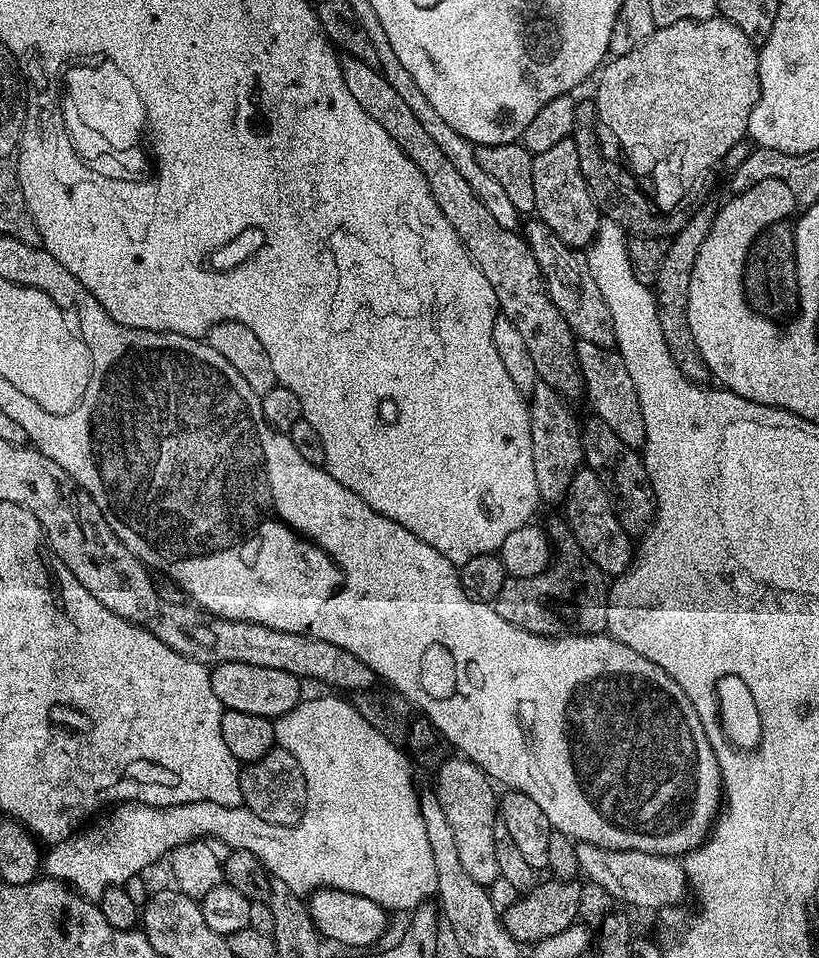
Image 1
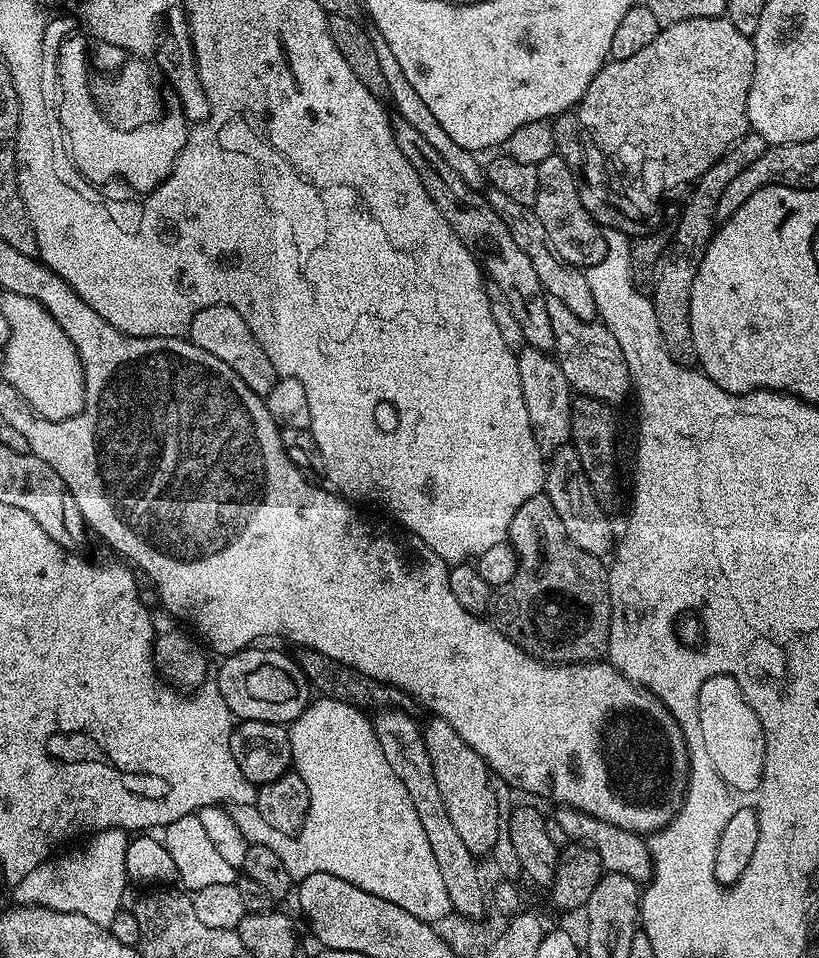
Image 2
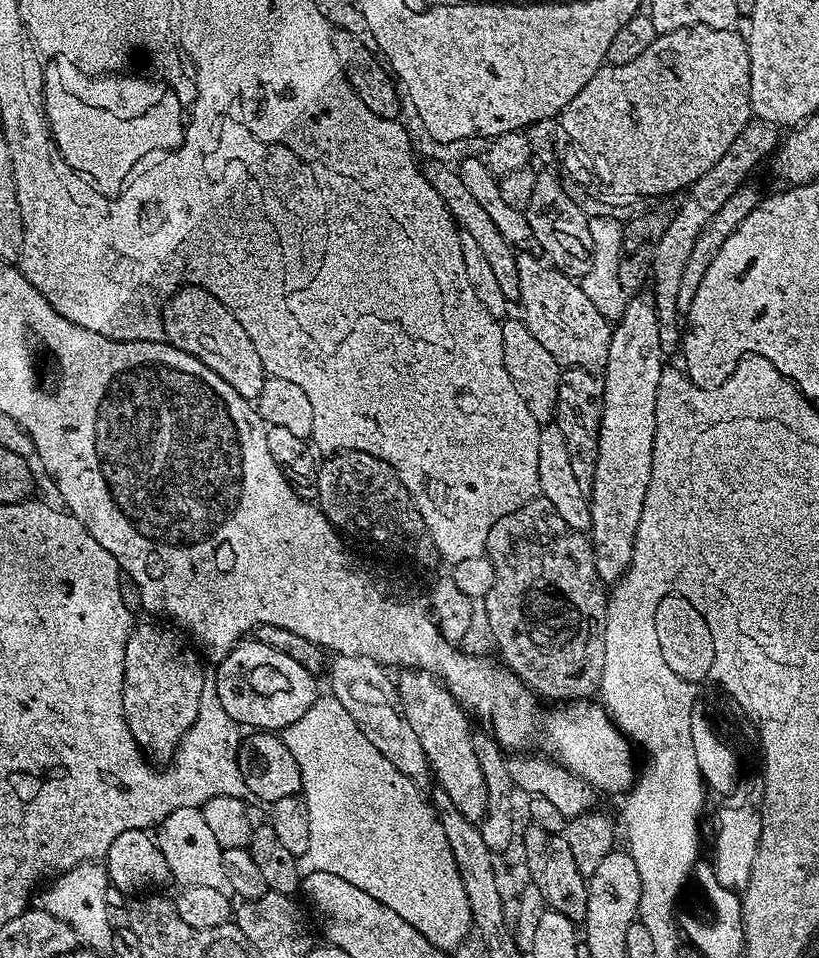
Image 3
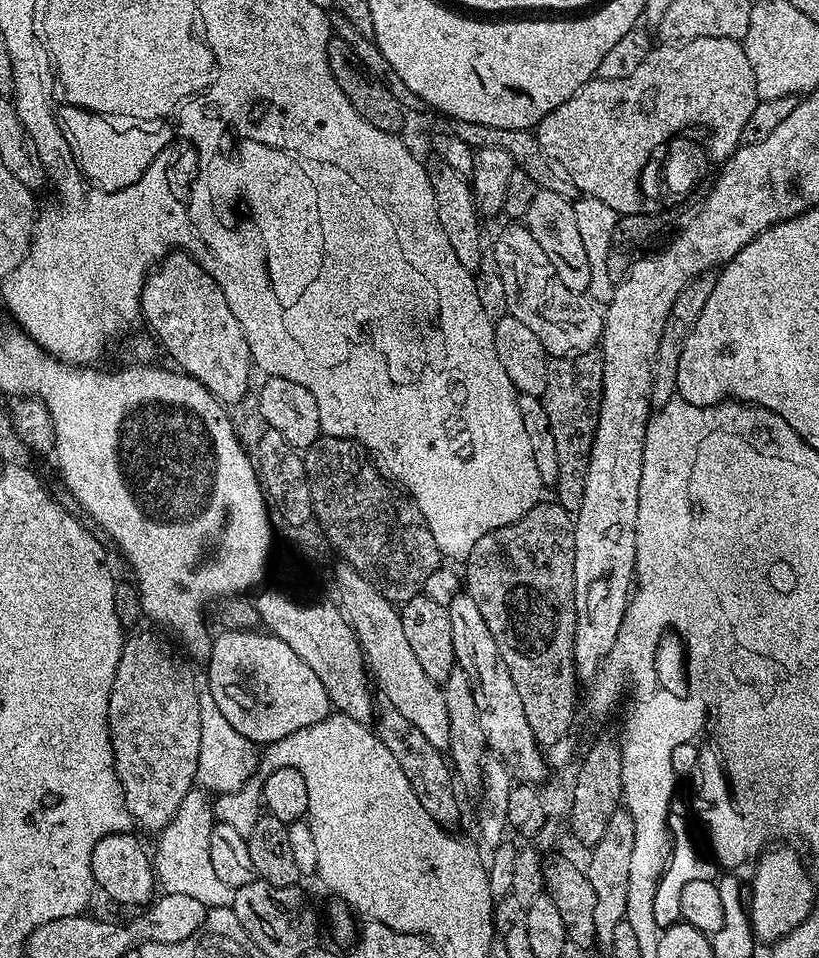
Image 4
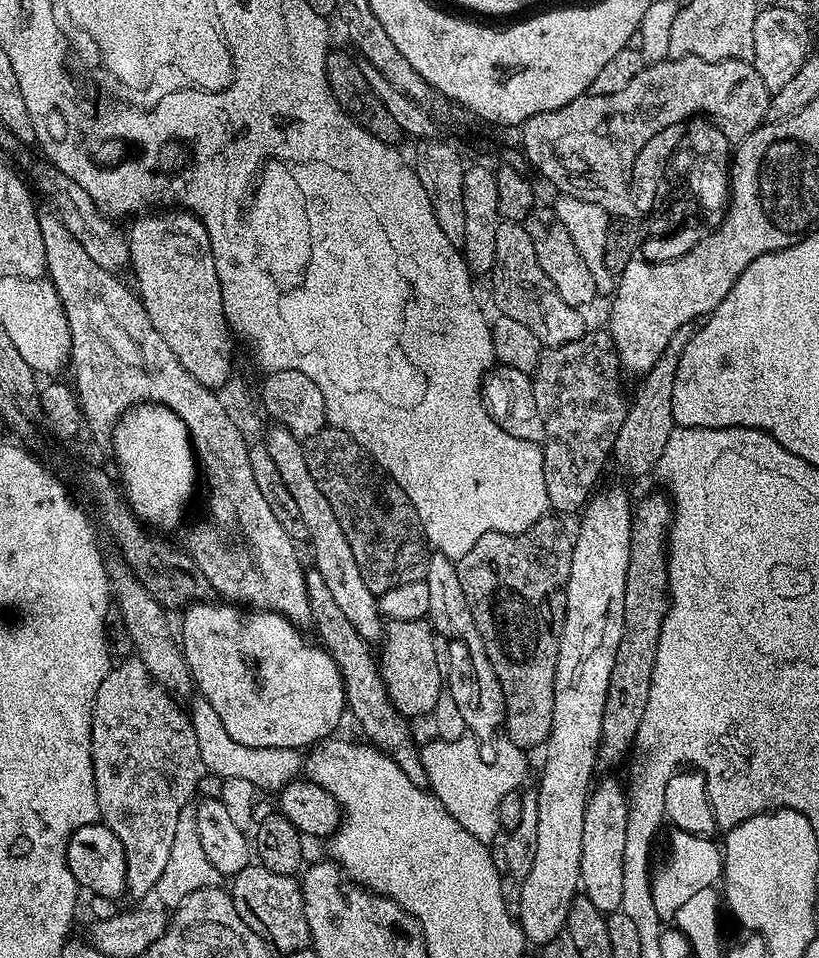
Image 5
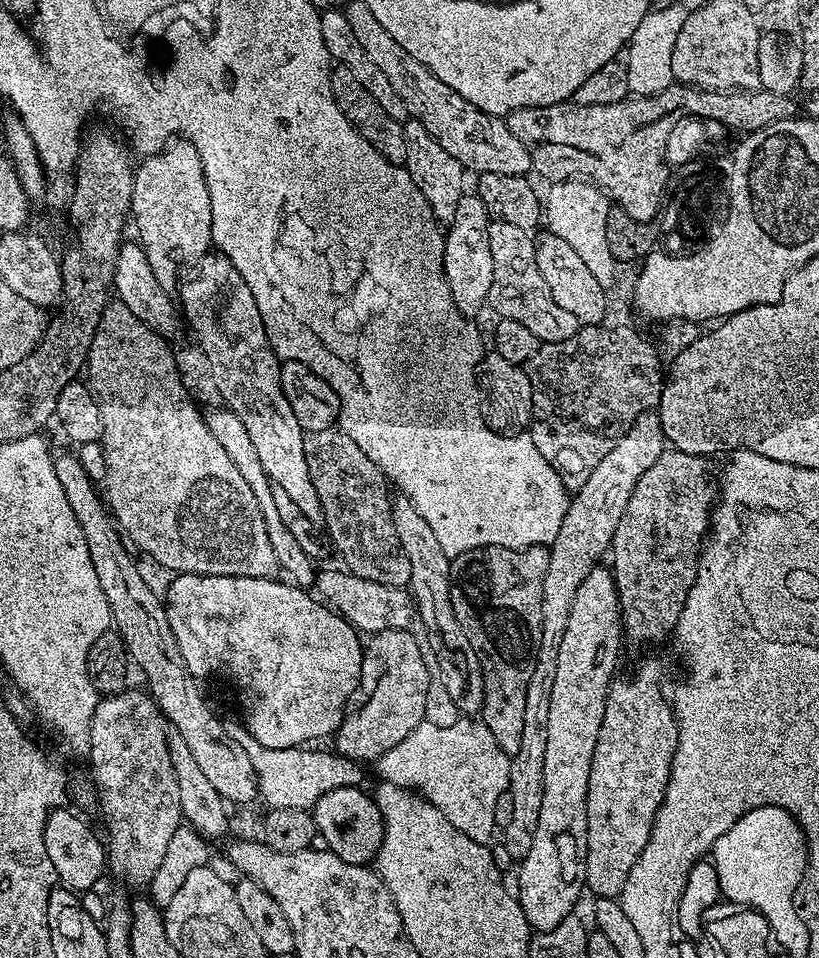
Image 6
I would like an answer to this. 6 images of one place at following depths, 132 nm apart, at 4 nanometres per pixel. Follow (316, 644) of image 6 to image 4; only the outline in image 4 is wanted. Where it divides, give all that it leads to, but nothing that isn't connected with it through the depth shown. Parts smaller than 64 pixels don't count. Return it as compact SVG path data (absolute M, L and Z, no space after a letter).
M264 630L255 632L221 631L212 641L212 653L206 661L208 668L208 685L206 691L214 694L214 702L218 702L218 710L226 717L226 722L238 730L246 738L250 738L257 746L267 746L278 742L278 738L286 738L296 730L302 730L314 722L322 722L330 714L330 705L326 686L318 682L318 677L286 642Z

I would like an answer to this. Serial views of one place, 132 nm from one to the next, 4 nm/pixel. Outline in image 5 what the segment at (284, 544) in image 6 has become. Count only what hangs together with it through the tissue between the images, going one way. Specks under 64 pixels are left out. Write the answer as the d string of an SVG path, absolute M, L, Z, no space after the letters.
M309 567L305 571L304 581L306 594L310 598L311 623L316 626L316 632L320 635L319 643L324 651L330 654L330 658L338 666L341 678L344 679L344 699L350 716L360 723L361 730L369 736L367 739L385 756L389 756L400 767L402 774L410 778L410 782L427 785L427 772L423 768L421 749L412 737L412 728L408 725L411 723L396 709L390 698L384 679L380 677L377 657L368 649L371 648L369 641L362 639L358 630L350 626L350 618L346 618L346 613L339 608L316 567Z

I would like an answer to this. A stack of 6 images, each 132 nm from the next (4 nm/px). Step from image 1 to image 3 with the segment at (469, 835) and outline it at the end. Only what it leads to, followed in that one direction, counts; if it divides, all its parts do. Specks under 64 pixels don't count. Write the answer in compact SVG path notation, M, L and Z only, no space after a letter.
M404 670L399 675L395 677L395 682L398 698L402 702L402 714L406 714L422 750L426 750L428 767L435 783L443 792L450 794L450 802L454 802L462 818L473 822L483 820L488 795L486 782L482 778L482 766L474 754L474 728L468 725L468 713L432 673Z

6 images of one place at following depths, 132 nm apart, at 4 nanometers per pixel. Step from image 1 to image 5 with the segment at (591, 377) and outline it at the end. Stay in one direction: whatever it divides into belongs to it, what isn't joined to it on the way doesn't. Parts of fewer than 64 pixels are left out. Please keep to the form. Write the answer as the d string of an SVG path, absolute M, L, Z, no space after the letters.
M500 221L496 239L496 266L492 278L492 292L496 295L499 311L514 318L514 322L522 322L522 326L527 326L538 337L541 345L553 348L584 336L586 325L580 317L583 316L581 309L566 306L566 302L558 298L558 290L550 278L546 278L542 266L538 266L534 242L530 242L530 234L526 234L523 223Z

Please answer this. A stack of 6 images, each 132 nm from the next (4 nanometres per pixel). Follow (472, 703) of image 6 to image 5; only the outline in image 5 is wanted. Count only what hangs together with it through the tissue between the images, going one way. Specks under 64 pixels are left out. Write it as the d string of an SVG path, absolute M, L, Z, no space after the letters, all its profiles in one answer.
M433 551L428 556L428 569L423 580L430 586L430 623L441 637L449 636L457 640L468 651L468 660L472 663L472 672L476 675L476 688L480 691L480 701L476 708L464 708L464 727L471 735L483 737L484 728L499 729L504 723L504 695L502 686L486 658L486 646L482 642L482 634L478 634L478 626L474 626L474 618L470 614L470 606L466 606L466 594L462 594L462 585L458 582L456 561L446 558L441 552Z

